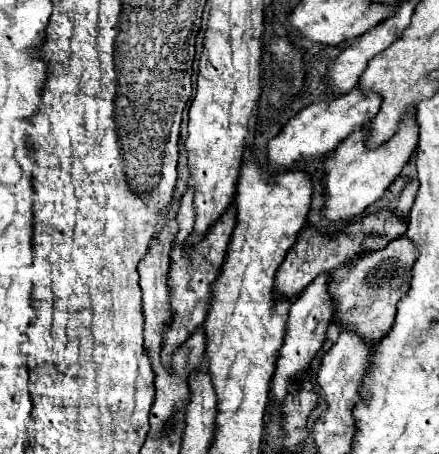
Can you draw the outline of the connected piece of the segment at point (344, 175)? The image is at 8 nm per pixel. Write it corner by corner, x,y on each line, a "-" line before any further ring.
415,112
411,116
403,116
403,124
399,126
399,132
387,144
381,144
379,148
367,148
363,136
367,136
367,128
361,128
359,132
353,132
335,148
333,156
325,162
325,210
323,216
327,220
349,220
353,216
359,216
369,204
377,202
383,192
389,188
389,184
401,174
403,166
409,162
411,154
417,148
419,142
419,126
415,120

